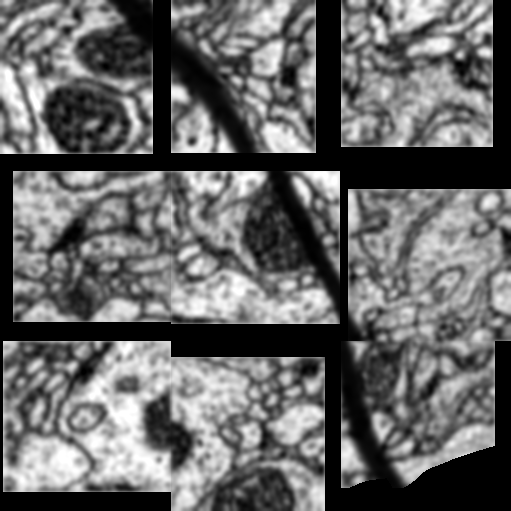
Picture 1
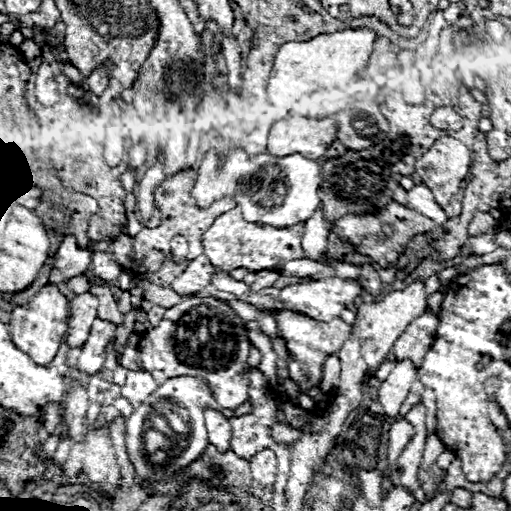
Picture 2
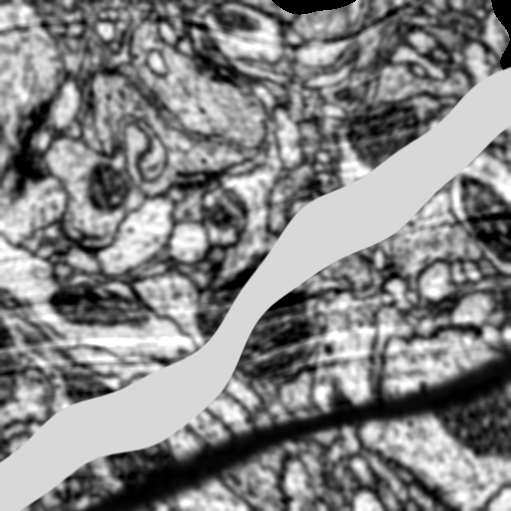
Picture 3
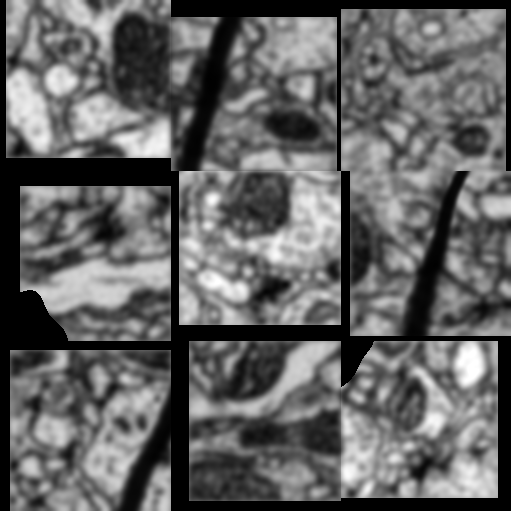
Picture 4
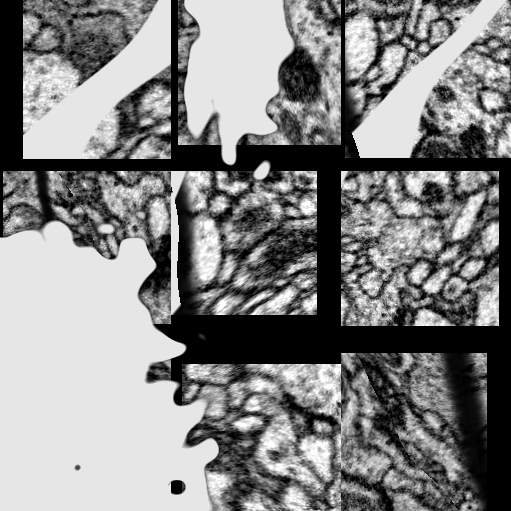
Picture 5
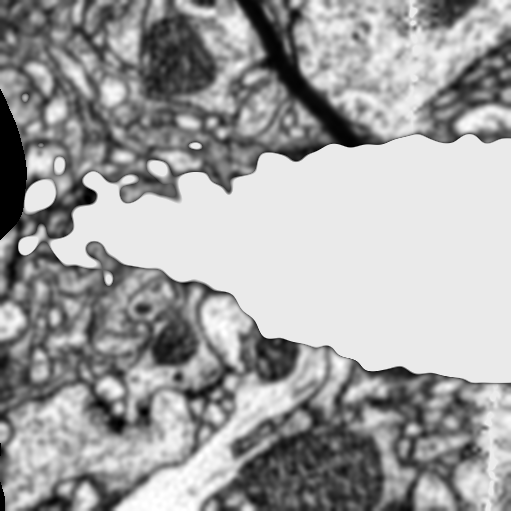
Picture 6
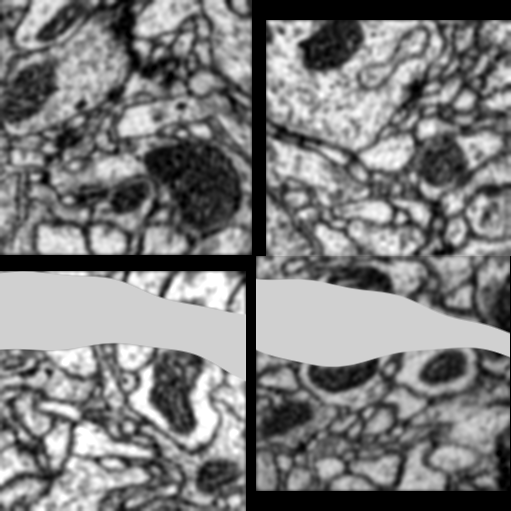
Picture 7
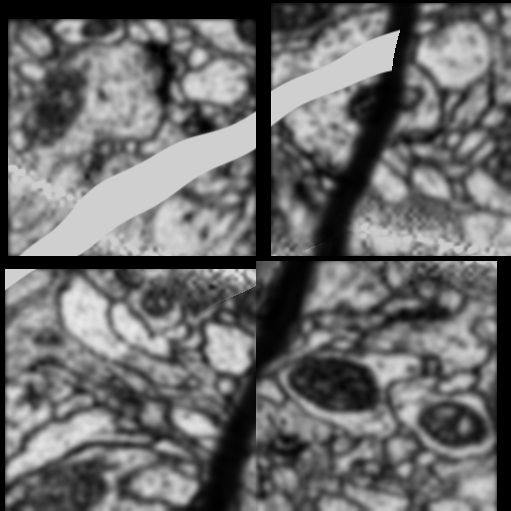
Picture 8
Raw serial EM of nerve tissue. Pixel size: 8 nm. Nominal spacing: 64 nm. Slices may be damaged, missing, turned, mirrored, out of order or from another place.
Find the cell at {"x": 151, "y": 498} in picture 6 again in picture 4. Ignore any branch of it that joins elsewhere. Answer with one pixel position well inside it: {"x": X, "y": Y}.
{"x": 274, "y": 358}

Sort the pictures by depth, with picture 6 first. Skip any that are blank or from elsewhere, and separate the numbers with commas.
6, 3, 4, 1, 7, 8, 2, 5

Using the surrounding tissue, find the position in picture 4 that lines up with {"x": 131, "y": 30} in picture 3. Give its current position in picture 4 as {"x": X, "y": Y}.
{"x": 393, "y": 41}

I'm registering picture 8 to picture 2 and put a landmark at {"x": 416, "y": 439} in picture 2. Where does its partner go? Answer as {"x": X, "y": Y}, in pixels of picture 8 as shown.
{"x": 429, "y": 165}

